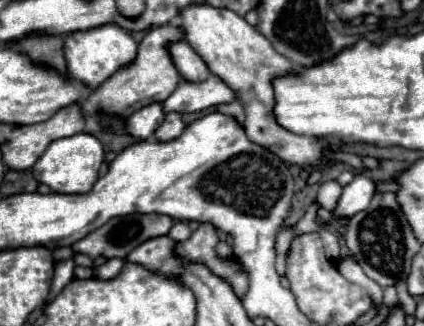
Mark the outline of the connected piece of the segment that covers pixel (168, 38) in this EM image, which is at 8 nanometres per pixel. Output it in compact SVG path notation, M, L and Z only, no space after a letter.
M155 27L151 29L137 51L135 61L117 71L113 77L109 77L97 91L89 93L87 101L81 105L83 111L87 113L99 113L99 111L107 111L111 115L121 115L121 117L129 117L133 111L155 103L155 101L165 101L165 97L169 97L169 93L173 93L173 89L177 89L177 85L183 81L183 77L177 73L177 67L173 65L173 57L169 57L169 43L173 41L183 41L185 39L185 31L181 27Z

